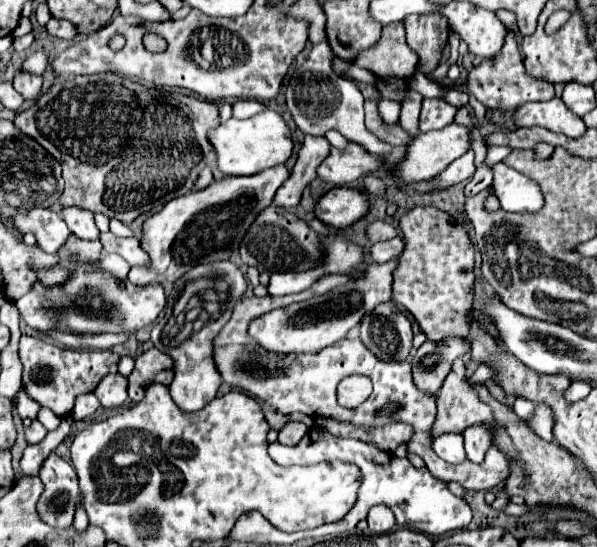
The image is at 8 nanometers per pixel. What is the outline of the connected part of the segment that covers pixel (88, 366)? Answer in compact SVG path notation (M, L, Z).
M21 335L19 357L23 363L23 387L31 399L39 405L49 407L57 417L71 413L75 397L91 393L103 375L117 373L119 355L113 351L73 351L45 343L31 335Z

